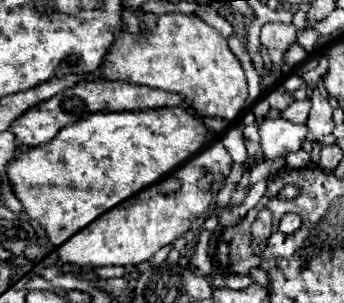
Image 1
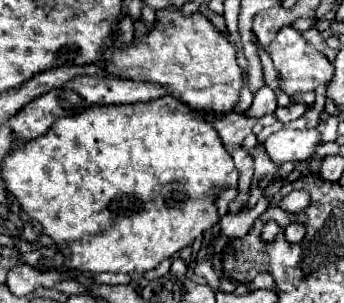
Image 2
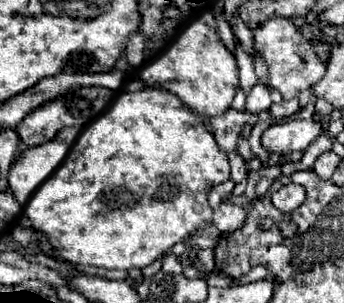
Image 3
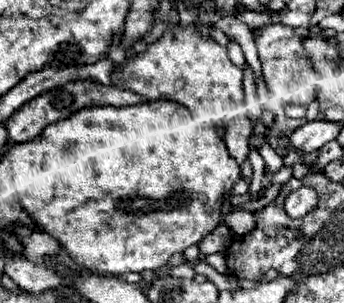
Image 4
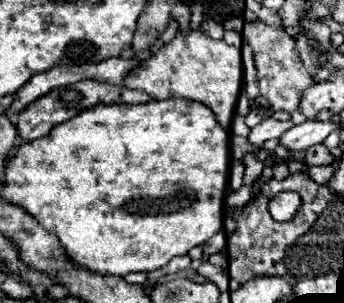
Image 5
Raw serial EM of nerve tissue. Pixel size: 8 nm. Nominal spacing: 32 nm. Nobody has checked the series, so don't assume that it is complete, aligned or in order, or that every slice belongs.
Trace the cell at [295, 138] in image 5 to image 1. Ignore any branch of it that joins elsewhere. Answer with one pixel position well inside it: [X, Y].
[280, 137]

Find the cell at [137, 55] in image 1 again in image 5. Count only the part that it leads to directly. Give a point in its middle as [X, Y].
[211, 72]

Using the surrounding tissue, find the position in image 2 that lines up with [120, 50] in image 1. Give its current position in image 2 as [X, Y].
[115, 42]

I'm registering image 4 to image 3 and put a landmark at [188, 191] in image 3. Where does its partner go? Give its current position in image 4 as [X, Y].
[201, 196]

